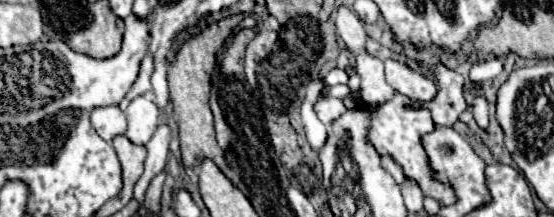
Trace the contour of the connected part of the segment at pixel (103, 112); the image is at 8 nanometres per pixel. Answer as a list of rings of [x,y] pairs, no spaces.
[[[117,106],[95,108],[95,112],[91,114],[91,124],[105,142],[111,142],[119,134],[125,134],[127,128],[125,116]]]

